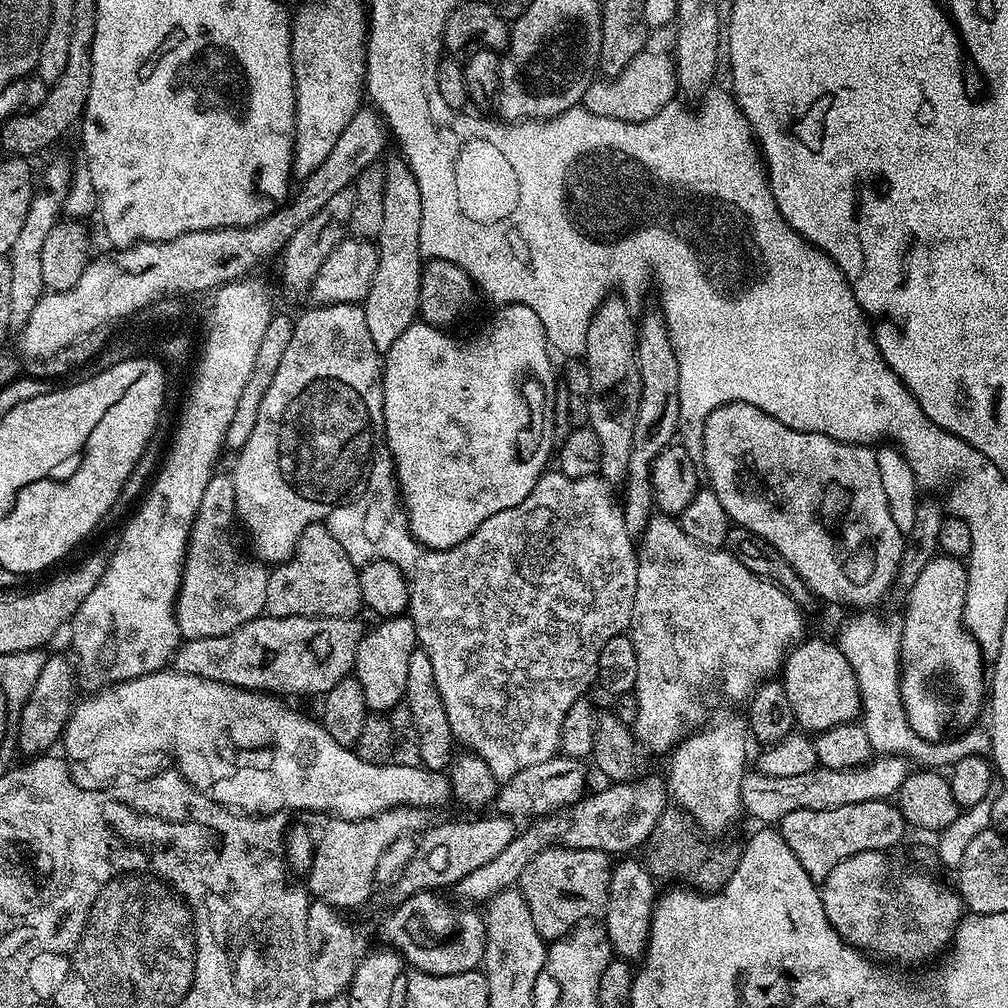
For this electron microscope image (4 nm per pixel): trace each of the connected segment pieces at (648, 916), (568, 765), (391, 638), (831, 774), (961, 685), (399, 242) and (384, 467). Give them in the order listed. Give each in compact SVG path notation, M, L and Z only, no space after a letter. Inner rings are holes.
M620 858L612 865L608 897L602 923L608 931L610 946L619 959L636 962L648 950L648 935L652 925L652 911L658 899L657 881L649 874L643 859Z
M557 754L546 762L537 762L534 766L526 766L526 770L518 770L518 774L499 785L494 801L495 811L509 818L548 818L553 815L551 812L556 812L559 808L567 809L585 793L584 766L581 761Z
M390 616L379 621L377 628L369 627L356 651L354 675L360 684L369 713L387 714L404 699L406 674L410 670L410 654L417 651L418 641L412 617Z
M881 755L860 768L834 770L818 766L806 774L793 774L790 778L764 776L760 771L752 770L745 775L741 784L740 803L743 811L748 811L754 819L764 820L760 822L778 822L794 810L826 810L854 802L888 800L895 797L902 782L906 782L909 771L909 761L900 756Z
M937 554L906 592L908 605L902 611L898 683L908 724L923 740L943 741L949 734L973 727L979 721L976 719L980 707L986 704L986 657L980 651L980 643L964 627L964 599L969 583L970 572L964 560Z
M402 158L387 161L384 164L386 174L386 198L382 202L382 230L378 237L378 266L374 270L374 282L362 301L366 330L370 330L370 339L382 354L394 346L394 341L406 331L411 324L417 323L420 310L420 277L422 275L422 257L420 255L420 227L422 226L422 200L418 194L418 182L410 166Z
M387 450L377 451L372 458L372 469L368 471L368 483L362 491L346 504L340 504L328 516L330 534L338 538L342 550L352 563L363 566L375 560L394 562L398 570L411 574L418 566L422 545L412 537L408 528L408 517L402 507L400 486L396 482L396 467Z

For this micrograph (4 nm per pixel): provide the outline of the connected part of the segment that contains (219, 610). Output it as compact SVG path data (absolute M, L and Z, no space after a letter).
M215 473L202 492L184 556L183 580L176 596L176 625L187 640L228 634L265 611L267 567L244 556L232 536L236 499L231 475Z

